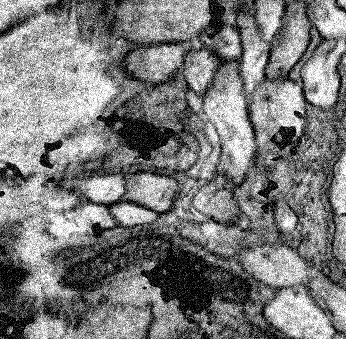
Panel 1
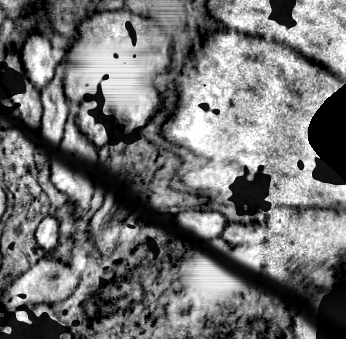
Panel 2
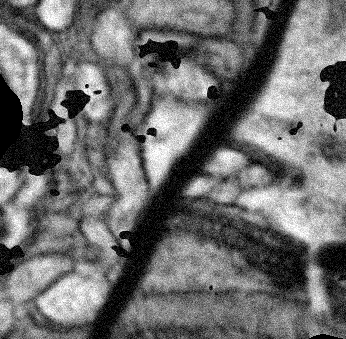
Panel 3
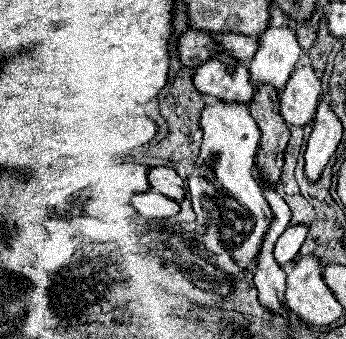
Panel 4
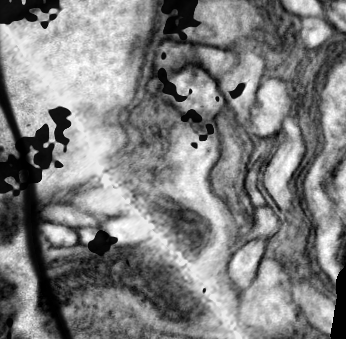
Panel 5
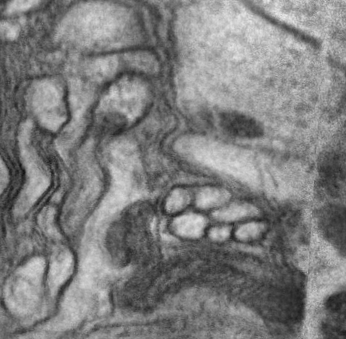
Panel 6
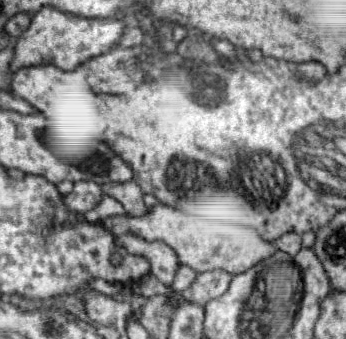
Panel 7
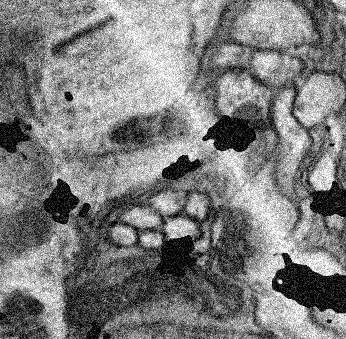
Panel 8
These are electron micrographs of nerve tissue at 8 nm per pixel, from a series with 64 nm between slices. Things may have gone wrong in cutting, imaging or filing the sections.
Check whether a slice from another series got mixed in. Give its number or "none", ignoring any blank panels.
7

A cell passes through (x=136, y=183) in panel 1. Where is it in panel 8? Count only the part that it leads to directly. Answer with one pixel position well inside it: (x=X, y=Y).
(x=198, y=207)

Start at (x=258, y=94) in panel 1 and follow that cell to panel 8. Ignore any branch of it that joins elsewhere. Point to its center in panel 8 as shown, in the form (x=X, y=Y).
(x=322, y=95)

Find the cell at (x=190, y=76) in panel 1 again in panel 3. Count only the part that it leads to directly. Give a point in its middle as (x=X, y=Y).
(x=183, y=80)

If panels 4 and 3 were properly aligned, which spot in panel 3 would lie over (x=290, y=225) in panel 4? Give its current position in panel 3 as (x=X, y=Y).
(x=103, y=226)

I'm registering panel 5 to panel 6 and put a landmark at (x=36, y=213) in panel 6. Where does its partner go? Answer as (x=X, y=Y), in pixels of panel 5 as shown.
(x=276, y=216)

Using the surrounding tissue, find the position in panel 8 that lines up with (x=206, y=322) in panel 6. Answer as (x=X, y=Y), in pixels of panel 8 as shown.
(x=161, y=327)

